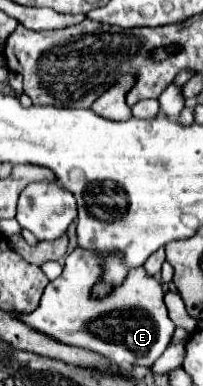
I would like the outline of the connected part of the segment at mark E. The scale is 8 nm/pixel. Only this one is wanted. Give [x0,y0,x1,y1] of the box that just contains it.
[18,247,174,367]

